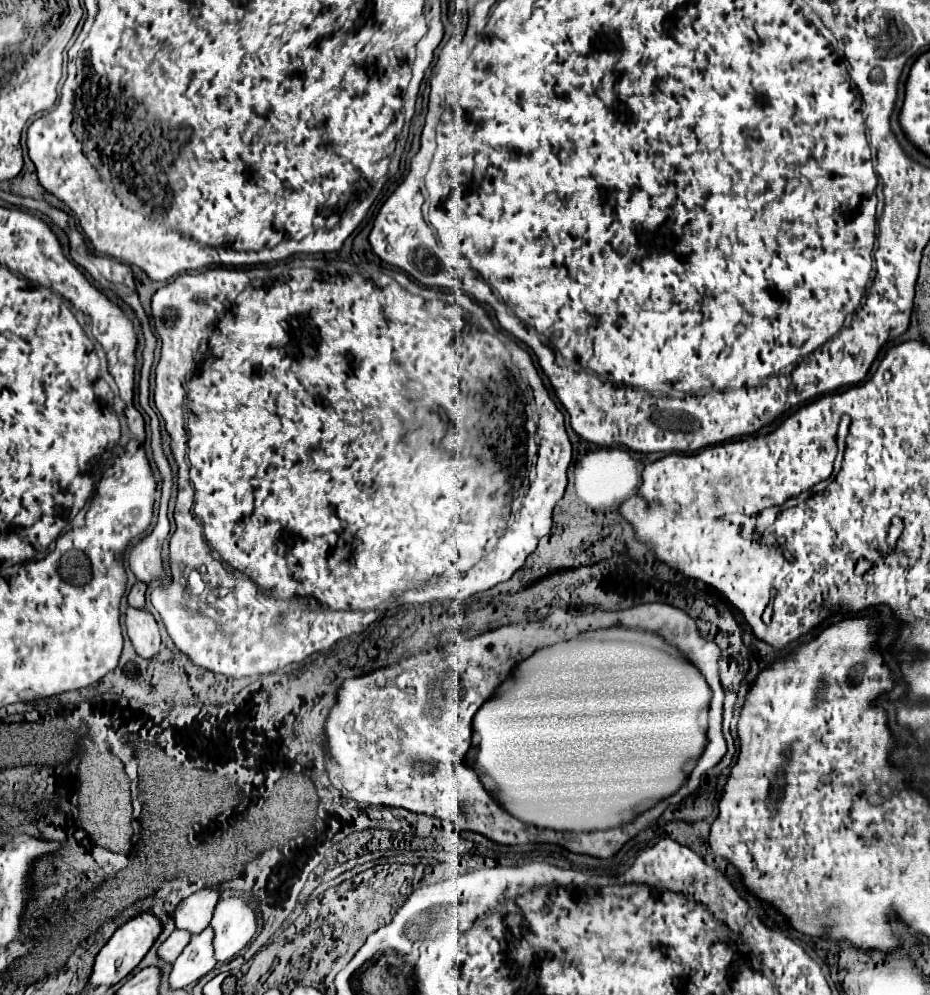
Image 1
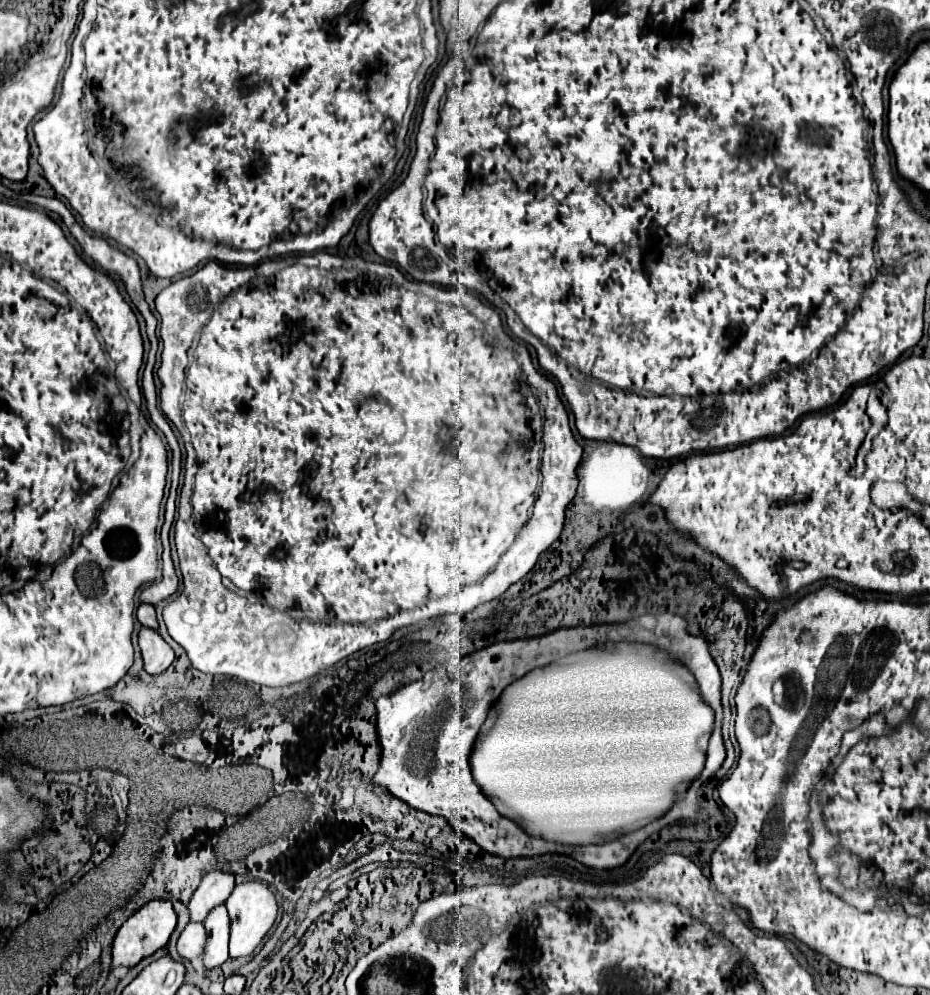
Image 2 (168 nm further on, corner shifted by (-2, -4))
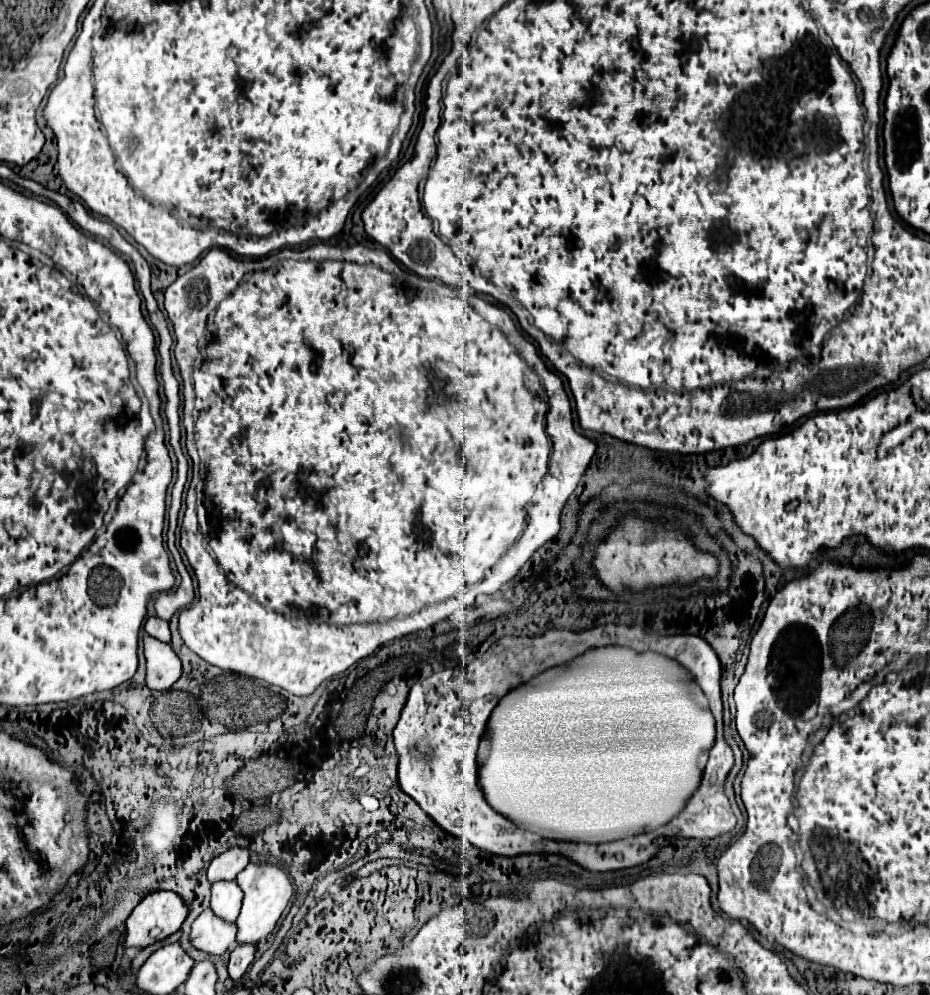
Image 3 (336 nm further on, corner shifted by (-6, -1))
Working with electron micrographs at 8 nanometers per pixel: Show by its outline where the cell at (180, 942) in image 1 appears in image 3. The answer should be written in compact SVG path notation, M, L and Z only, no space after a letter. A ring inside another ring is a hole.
M204 910L192 924L190 942L194 948L210 954L220 956L224 954L236 940L236 924L220 922L212 910Z

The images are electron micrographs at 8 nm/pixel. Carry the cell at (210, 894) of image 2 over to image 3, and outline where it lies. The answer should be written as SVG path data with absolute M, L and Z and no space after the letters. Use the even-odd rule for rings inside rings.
M230 848L224 854L216 856L208 866L208 882L230 882L236 880L236 874L244 870L248 864L248 850L244 848Z

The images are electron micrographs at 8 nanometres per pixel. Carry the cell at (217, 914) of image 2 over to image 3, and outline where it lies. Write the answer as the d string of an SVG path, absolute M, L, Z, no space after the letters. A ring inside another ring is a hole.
M216 882L212 886L212 912L224 922L236 922L242 904L242 890L236 882Z

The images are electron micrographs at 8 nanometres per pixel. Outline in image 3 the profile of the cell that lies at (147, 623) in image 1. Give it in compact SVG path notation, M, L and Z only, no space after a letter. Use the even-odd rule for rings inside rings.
M144 634L144 654L146 654L146 684L152 690L166 690L170 688L182 674L182 664L170 644L158 642Z

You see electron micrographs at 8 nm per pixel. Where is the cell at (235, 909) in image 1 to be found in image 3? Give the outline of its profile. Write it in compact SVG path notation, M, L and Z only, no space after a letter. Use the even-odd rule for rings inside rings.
M248 864L238 874L236 884L244 892L242 912L240 912L238 920L236 920L236 926L238 926L236 942L238 944L256 944L276 928L284 908L288 906L288 900L294 894L294 886L292 886L290 876L282 868L268 866L268 864Z

